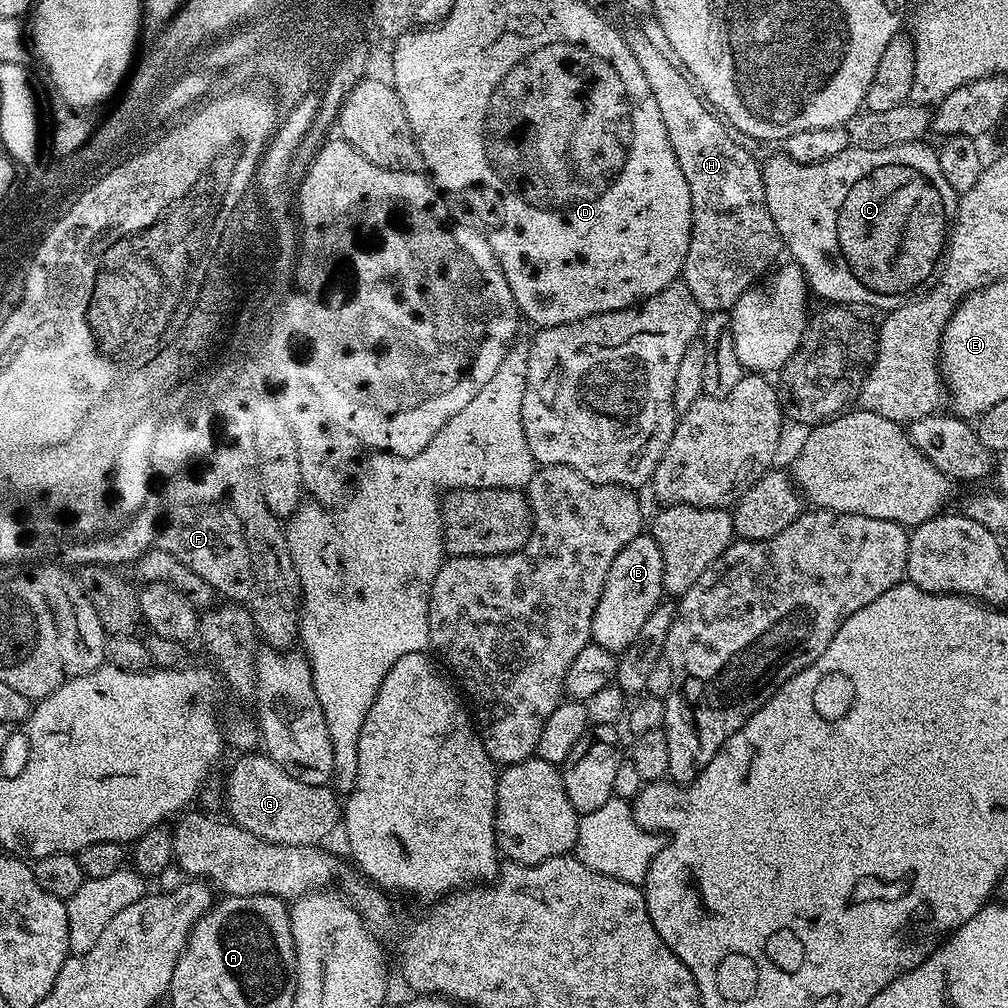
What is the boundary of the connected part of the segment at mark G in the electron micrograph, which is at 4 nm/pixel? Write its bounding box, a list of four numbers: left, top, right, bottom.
[226,754,342,846]

